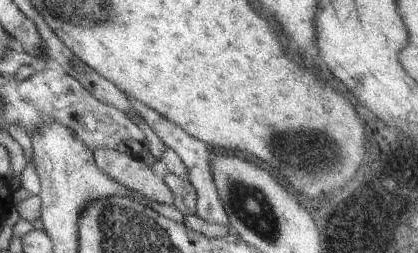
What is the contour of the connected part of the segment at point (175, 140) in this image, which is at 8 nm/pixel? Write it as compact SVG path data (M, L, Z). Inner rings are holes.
M127 97L127 99L133 106L135 114L146 123L146 126L150 127L150 130L156 134L166 147L174 150L186 165L190 184L192 184L195 190L195 214L202 220L209 223L216 223L217 225L228 229L228 232L231 232L232 228L230 226L229 218L227 217L225 208L222 206L221 200L219 199L211 175L209 167L210 148L198 139L192 138L189 134L186 134L179 126L166 120L155 110L148 108L137 100L130 99L129 97Z

